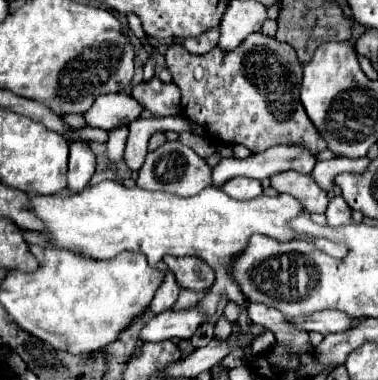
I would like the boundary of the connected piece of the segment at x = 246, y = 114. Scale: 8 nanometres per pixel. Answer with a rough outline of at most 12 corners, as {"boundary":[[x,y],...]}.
{"boundary":[[261,32],[165,52],[183,114],[251,152],[325,140],[301,62]]}

